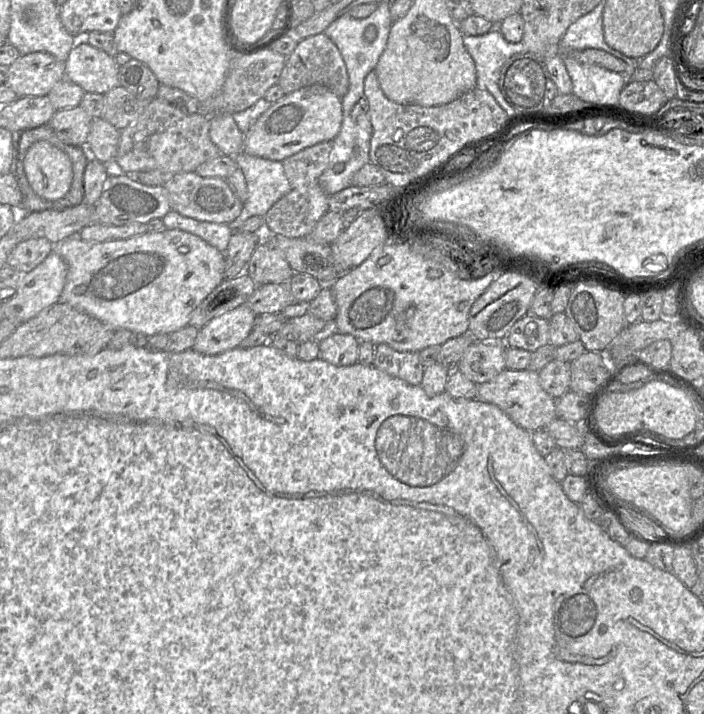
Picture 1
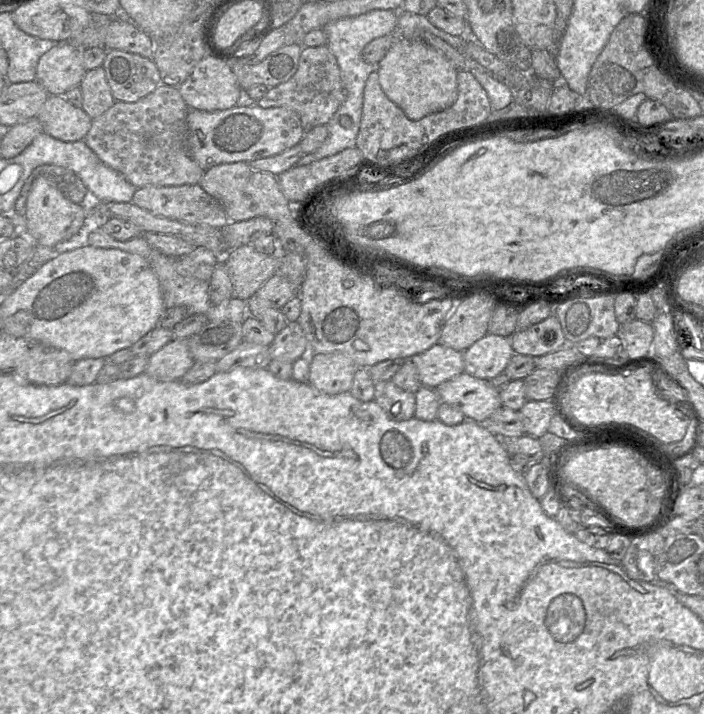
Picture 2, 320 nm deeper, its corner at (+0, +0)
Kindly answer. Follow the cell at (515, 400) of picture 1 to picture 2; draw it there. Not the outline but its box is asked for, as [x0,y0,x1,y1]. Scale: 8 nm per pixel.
[435,372,502,423]

